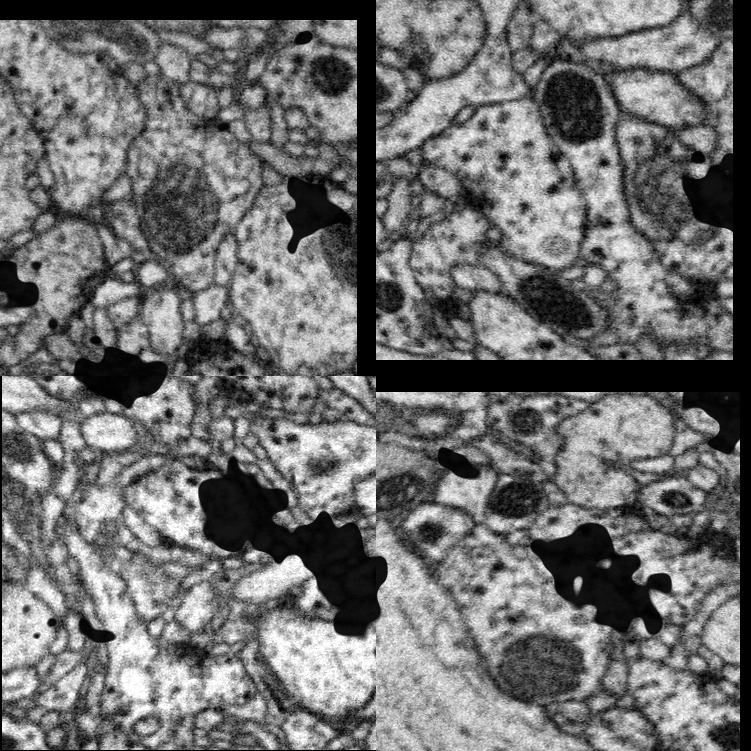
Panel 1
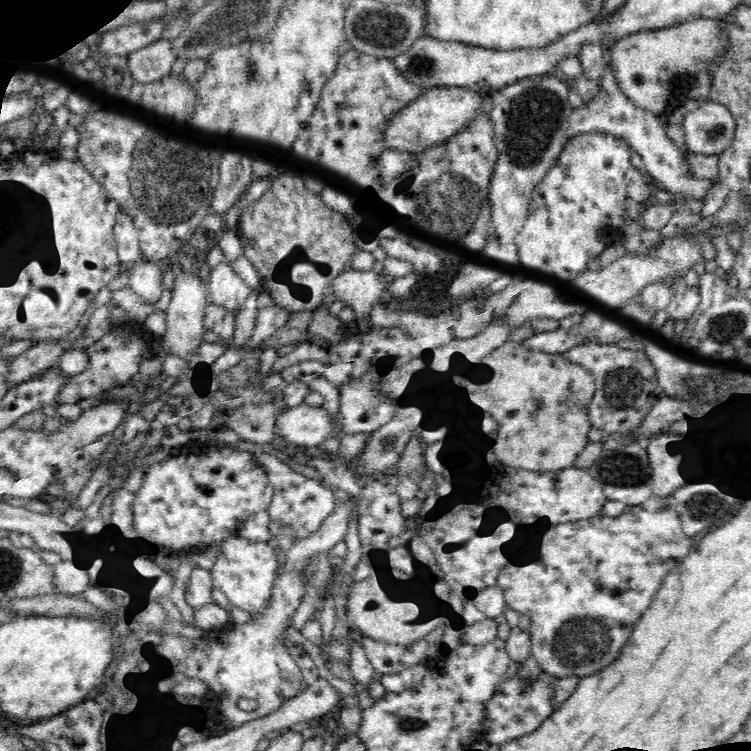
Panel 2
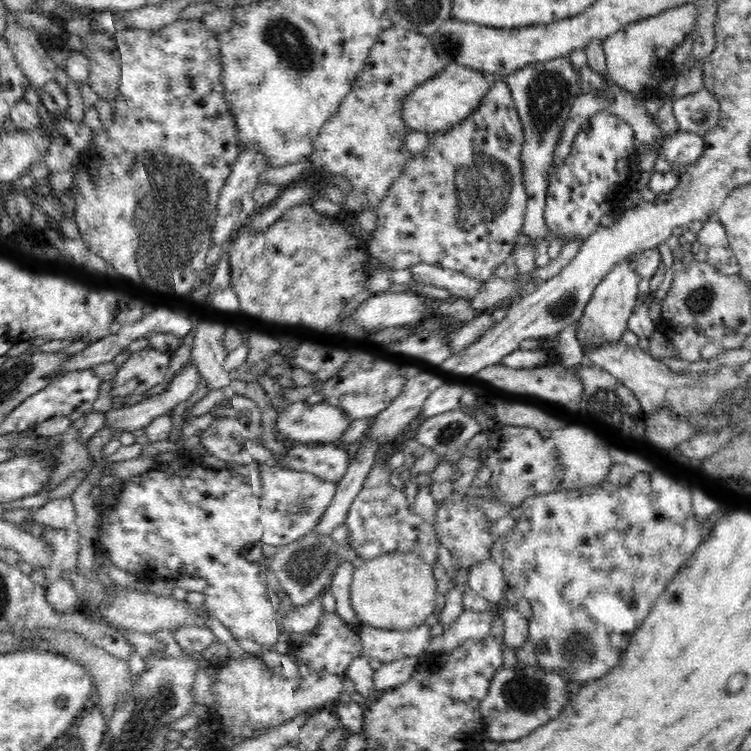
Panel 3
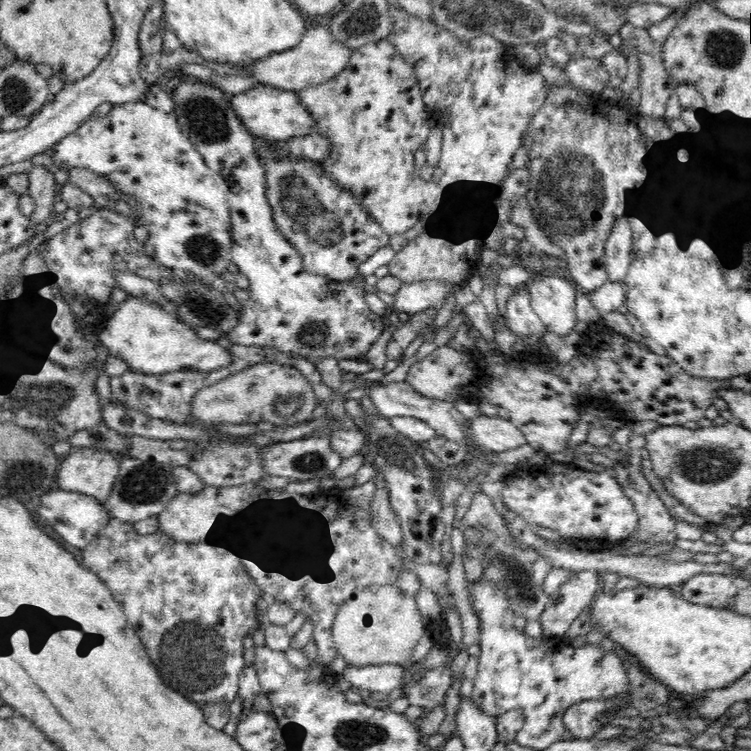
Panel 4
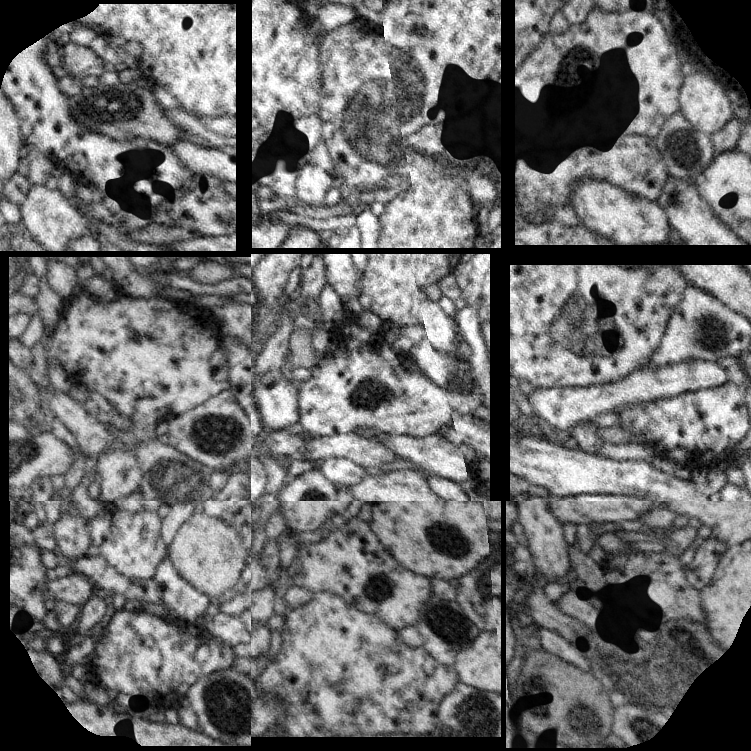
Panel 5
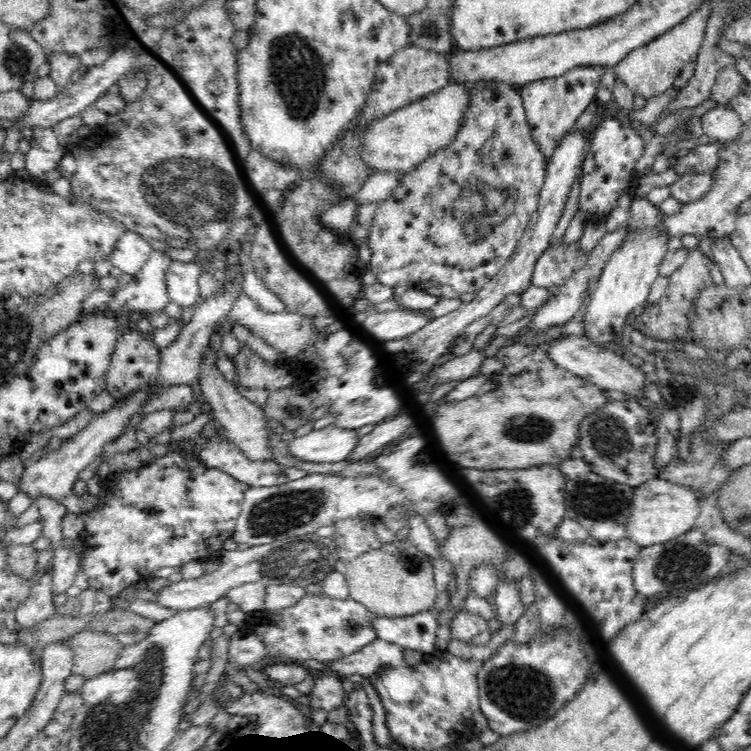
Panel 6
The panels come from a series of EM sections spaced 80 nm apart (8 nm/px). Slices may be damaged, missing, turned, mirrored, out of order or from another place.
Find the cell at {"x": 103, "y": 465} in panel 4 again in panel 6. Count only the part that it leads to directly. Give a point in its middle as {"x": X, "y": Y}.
{"x": 661, "y": 515}

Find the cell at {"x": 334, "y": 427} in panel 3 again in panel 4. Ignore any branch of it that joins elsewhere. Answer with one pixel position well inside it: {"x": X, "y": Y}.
{"x": 494, "y": 434}

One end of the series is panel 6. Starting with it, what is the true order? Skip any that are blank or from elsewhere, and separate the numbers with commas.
6, 5, 3, 2, 1, 4

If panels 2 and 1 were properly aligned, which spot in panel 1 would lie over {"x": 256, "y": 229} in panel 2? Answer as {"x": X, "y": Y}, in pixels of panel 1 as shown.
{"x": 94, "y": 263}

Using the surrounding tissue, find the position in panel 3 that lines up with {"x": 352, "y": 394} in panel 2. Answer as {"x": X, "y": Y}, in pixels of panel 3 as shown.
{"x": 342, "y": 388}

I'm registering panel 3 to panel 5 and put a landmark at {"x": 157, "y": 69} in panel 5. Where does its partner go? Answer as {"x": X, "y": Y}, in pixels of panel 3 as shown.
{"x": 29, "y": 324}

